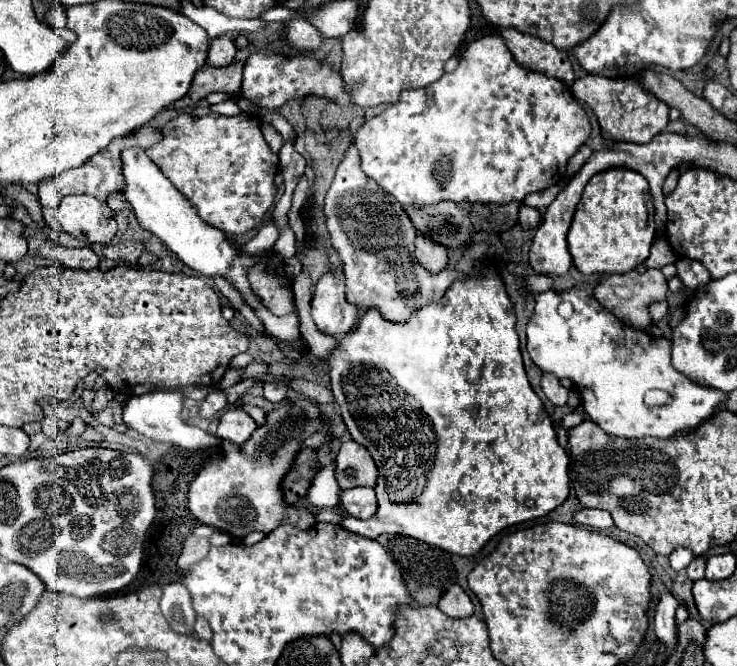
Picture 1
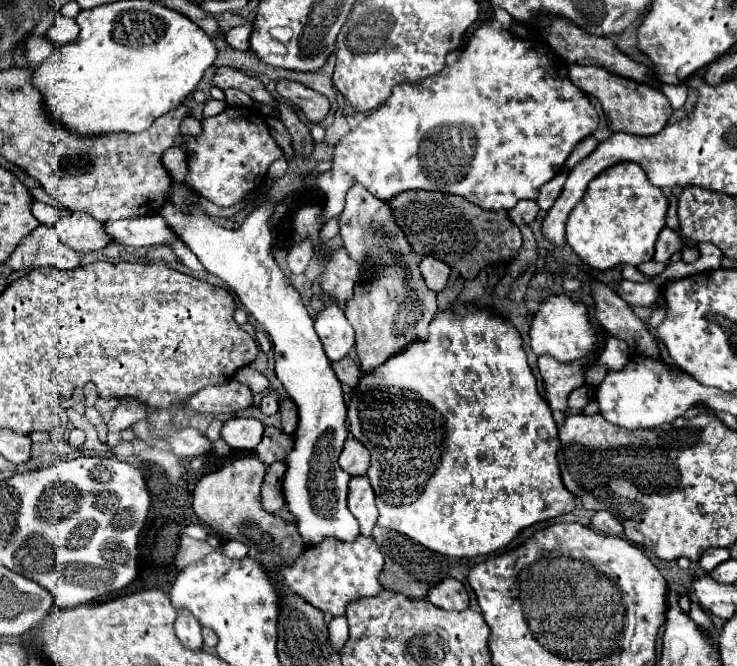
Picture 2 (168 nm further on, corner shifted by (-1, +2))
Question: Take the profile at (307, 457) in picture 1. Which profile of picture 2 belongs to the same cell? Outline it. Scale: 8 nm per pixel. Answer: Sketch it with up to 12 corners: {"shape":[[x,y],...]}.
{"shape":[[272,463],[262,483],[262,509],[284,507],[284,463]]}

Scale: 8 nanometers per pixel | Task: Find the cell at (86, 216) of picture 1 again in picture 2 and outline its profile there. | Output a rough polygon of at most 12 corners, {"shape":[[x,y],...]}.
{"shape":[[64,211],[60,241],[82,255],[112,243],[100,221]]}

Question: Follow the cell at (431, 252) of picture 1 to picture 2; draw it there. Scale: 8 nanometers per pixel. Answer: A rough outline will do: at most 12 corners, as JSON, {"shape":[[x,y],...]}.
{"shape":[[424,257],[420,273],[426,287],[440,293],[450,267],[434,257]]}

